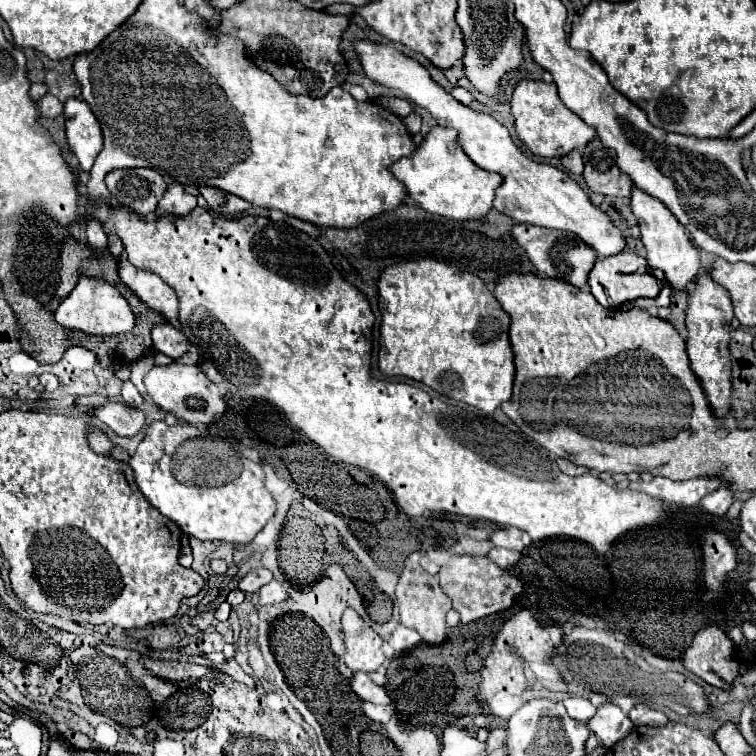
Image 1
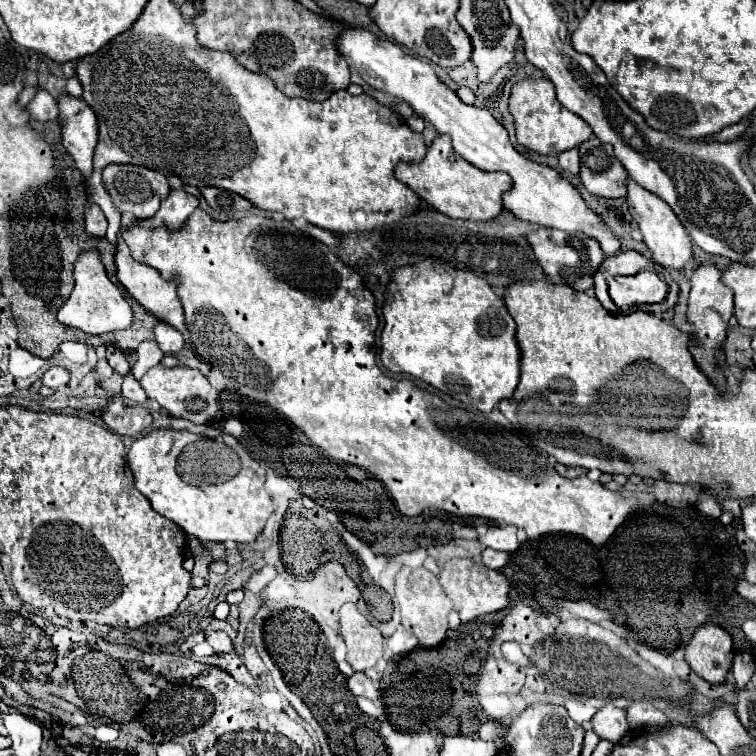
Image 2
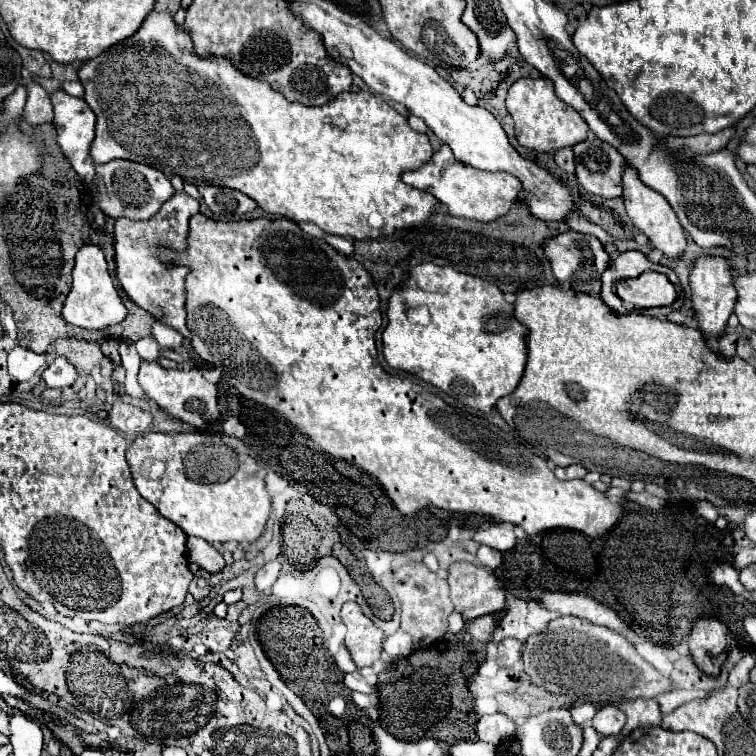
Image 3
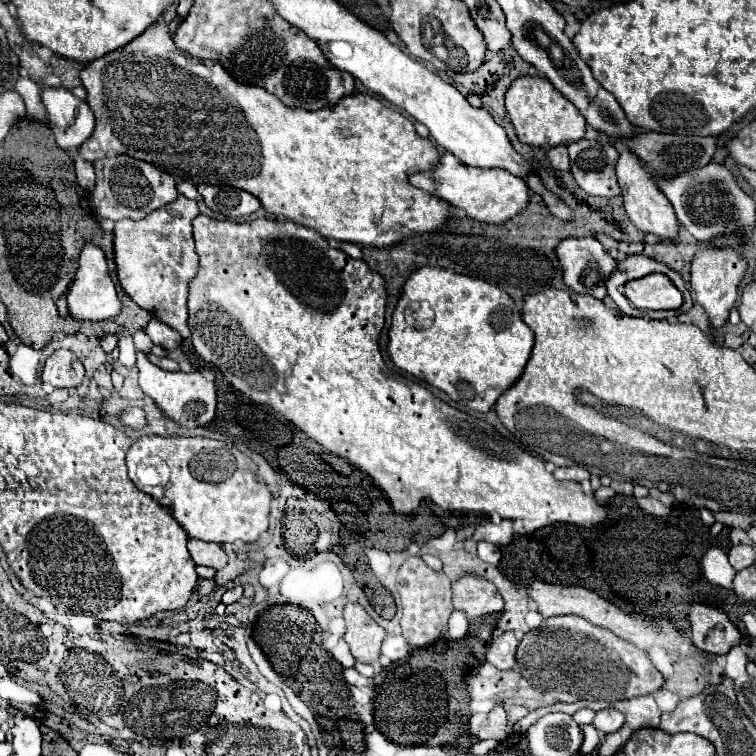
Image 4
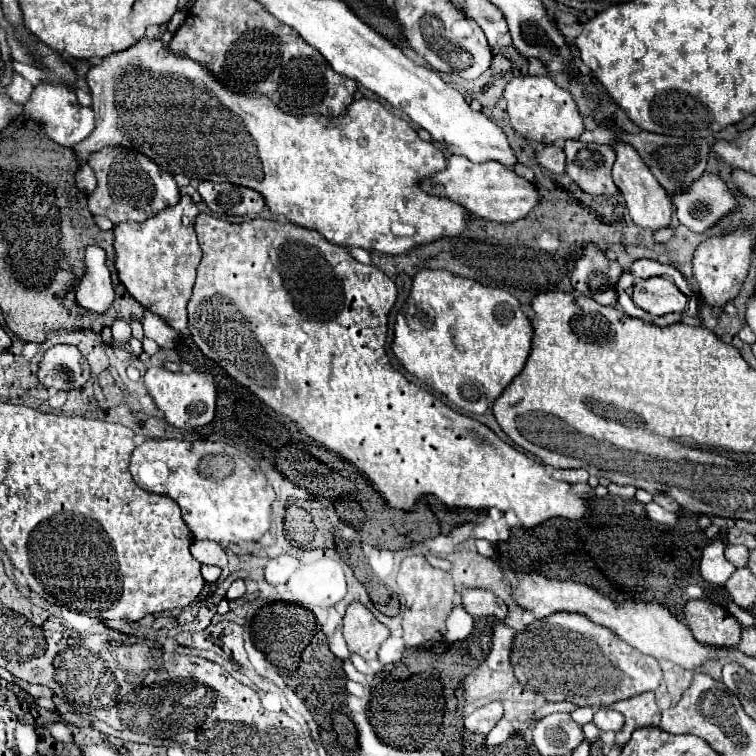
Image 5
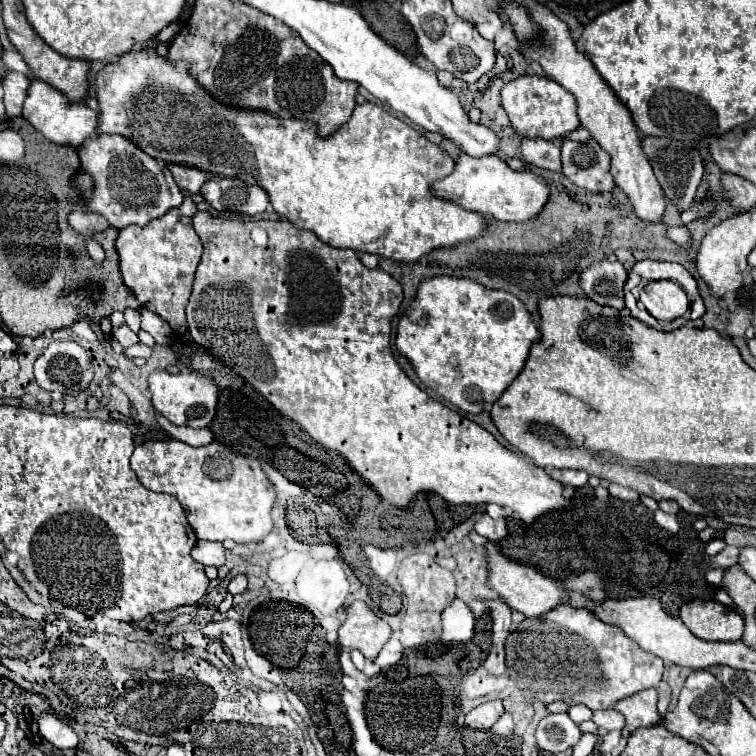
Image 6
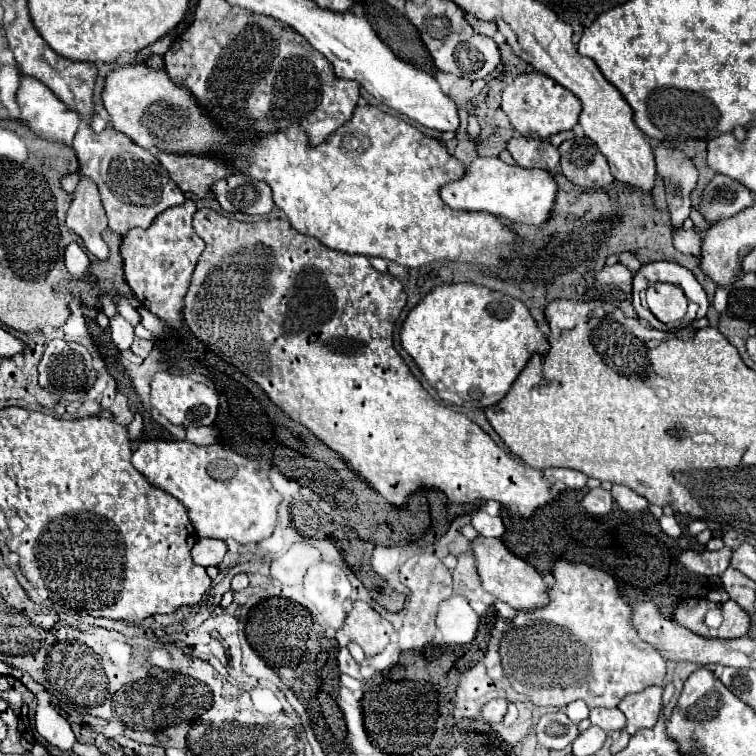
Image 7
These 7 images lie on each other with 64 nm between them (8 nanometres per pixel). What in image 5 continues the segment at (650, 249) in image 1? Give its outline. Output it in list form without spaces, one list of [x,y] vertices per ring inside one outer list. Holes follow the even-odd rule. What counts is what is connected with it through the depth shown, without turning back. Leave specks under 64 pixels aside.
[[[622,140],[612,142],[610,146],[616,152],[612,178],[614,178],[614,184],[620,188],[620,192],[626,198],[626,206],[630,210],[632,220],[642,228],[652,228],[652,230],[666,228],[672,216],[672,204],[670,204],[666,190],[658,184],[658,180],[652,176],[652,172],[646,168],[646,162],[642,160],[642,156],[638,156],[638,152],[634,152],[634,148],[630,148],[628,144],[622,144]]]

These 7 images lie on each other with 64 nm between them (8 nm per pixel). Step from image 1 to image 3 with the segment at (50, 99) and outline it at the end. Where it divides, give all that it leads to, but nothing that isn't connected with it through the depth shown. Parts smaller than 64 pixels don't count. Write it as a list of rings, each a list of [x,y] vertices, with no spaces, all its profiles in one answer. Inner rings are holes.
[[[36,82],[24,84],[24,88],[28,90],[28,100],[24,106],[24,120],[28,124],[52,122],[54,114],[52,114],[52,104],[48,100],[48,92]]]

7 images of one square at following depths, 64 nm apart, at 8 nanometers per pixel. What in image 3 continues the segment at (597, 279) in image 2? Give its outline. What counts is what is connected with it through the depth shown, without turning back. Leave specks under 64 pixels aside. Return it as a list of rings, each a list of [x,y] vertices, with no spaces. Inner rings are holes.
[[[632,250],[632,252],[624,252],[624,254],[620,254],[618,258],[614,258],[614,260],[610,262],[610,268],[602,274],[602,298],[604,298],[608,304],[614,302],[614,306],[616,306],[616,300],[618,300],[618,298],[614,296],[614,284],[616,284],[618,280],[624,280],[624,278],[640,276],[640,274],[644,274],[644,272],[648,272],[648,270],[664,272],[664,274],[670,278],[670,282],[676,284],[678,292],[682,292],[680,278],[678,278],[678,274],[676,274],[674,270],[670,270],[668,266],[662,266],[662,264],[654,264],[654,262],[650,262],[642,252]]]

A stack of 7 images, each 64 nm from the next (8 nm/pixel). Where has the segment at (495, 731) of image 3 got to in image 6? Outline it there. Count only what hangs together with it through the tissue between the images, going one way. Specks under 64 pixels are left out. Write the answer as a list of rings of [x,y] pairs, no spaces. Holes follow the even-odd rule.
[[[500,700],[486,702],[465,716],[464,725],[470,728],[492,728],[502,714],[504,714],[504,706]]]

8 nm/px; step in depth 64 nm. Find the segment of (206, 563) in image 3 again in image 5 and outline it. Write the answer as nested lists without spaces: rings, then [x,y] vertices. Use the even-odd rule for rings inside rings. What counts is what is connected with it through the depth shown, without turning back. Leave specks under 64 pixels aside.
[[[196,540],[192,546],[192,556],[200,562],[200,564],[212,564],[212,566],[226,566],[226,552],[218,542],[200,542]]]

